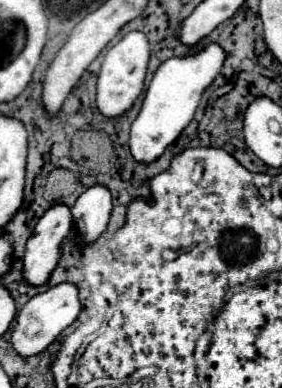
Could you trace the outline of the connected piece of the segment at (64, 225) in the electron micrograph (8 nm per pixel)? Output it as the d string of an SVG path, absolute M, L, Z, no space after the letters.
M67 206L49 208L37 222L33 236L27 240L23 258L23 278L31 286L45 286L61 258L63 240L67 240L73 218Z

